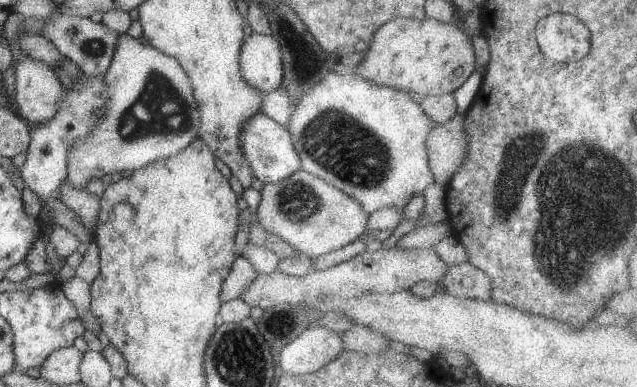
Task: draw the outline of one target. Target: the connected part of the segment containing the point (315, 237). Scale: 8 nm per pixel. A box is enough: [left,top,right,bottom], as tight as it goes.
[256,170,368,258]

